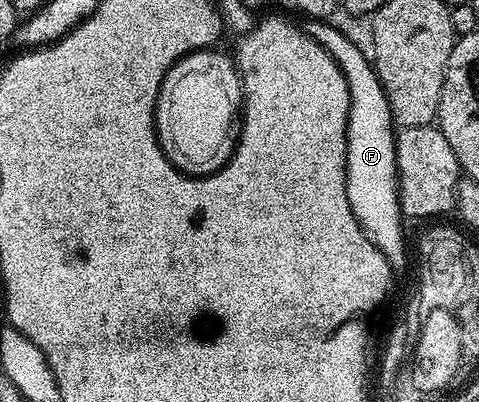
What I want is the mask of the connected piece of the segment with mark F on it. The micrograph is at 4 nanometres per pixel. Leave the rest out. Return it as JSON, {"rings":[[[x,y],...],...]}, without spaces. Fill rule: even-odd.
{"rings":[[[312,18],[304,21],[305,32],[339,66],[343,78],[347,78],[347,90],[349,91],[349,117],[347,118],[347,150],[345,151],[345,181],[347,182],[347,202],[351,202],[351,210],[359,222],[359,226],[371,238],[371,242],[387,258],[387,262],[397,274],[401,274],[405,267],[411,262],[411,252],[405,249],[405,224],[406,221],[401,215],[401,203],[397,193],[397,159],[395,158],[395,146],[397,138],[395,135],[395,125],[391,106],[387,102],[387,94],[383,94],[383,86],[379,82],[376,70],[373,69],[372,59],[348,36],[345,32],[340,32],[335,25],[329,24],[328,19],[314,20]]]}

